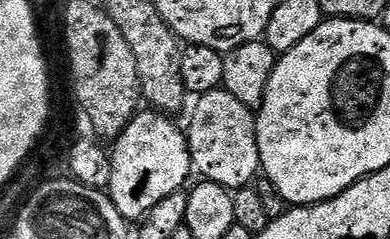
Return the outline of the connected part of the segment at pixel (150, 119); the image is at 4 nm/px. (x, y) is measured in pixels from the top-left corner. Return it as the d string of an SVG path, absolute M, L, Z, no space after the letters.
M151 108L141 109L115 139L113 146L116 147L111 147L112 167L106 193L125 220L143 219L158 200L166 200L166 196L181 189L188 174L193 173L185 131L172 122L175 121L167 114Z

